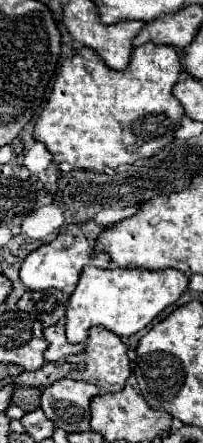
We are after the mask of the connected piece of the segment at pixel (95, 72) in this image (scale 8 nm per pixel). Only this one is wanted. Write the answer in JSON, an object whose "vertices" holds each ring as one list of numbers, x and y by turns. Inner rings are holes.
{"vertices":[[149,43,137,47,125,71,109,69,91,47,81,47,73,53,71,59,63,61,49,103,35,123,33,137,51,149,57,165,71,165,73,169,101,173,105,165,119,167,147,159,173,141,173,135,185,117,181,103,173,97,173,87,179,81,181,71,181,55,173,45]]}

